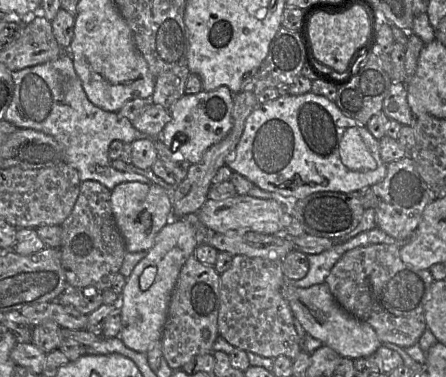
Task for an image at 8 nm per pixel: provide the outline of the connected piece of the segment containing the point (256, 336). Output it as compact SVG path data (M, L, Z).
M235 255L230 267L220 274L220 309L218 333L235 348L276 358L280 355L294 360L302 350L294 325L292 310L281 293L286 280L281 260Z

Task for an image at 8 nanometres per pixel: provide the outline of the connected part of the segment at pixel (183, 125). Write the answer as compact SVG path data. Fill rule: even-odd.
M220 86L212 91L202 90L194 95L183 95L169 108L171 120L157 139L162 141L173 155L191 164L199 162L211 146L221 142L231 131L234 95L227 86ZM178 134L185 134L186 141L180 144L180 141L175 139Z

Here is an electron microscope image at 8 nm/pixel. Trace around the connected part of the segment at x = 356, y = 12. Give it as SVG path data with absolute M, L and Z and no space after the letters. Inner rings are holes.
M355 5L342 14L331 15L325 12L315 13L309 21L308 39L311 54L321 64L338 73L348 71L355 55L371 39L371 19L362 6Z

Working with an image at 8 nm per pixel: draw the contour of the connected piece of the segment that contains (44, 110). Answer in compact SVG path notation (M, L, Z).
M66 51L57 59L50 62L12 71L14 91L10 105L4 119L17 129L33 129L52 136L62 147L64 163L77 170L81 182L97 181L110 191L124 182L141 182L147 185L157 185L140 174L122 172L114 169L109 159L109 146L113 141L132 143L139 139L150 138L138 131L130 120L120 116L117 112L105 111L88 99L80 78L78 77L71 56Z

